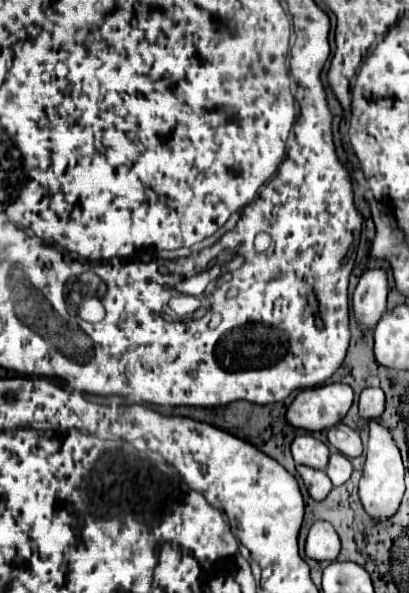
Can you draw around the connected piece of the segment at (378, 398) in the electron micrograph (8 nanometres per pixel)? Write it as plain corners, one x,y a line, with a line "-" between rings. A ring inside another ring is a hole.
368,387
360,395
360,417
376,419
384,413
384,391
378,387

